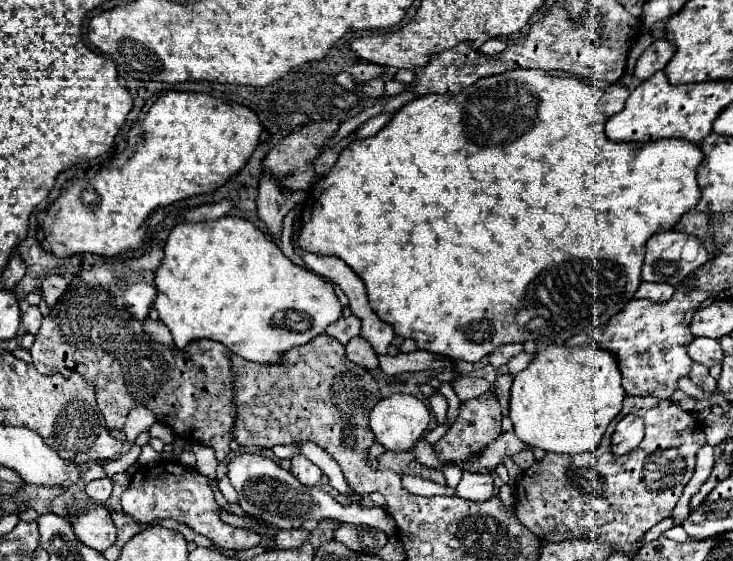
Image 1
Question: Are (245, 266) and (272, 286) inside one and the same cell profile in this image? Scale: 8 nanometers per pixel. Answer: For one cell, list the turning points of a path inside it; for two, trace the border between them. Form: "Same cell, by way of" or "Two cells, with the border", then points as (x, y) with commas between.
Same cell, by way of (259, 279)

